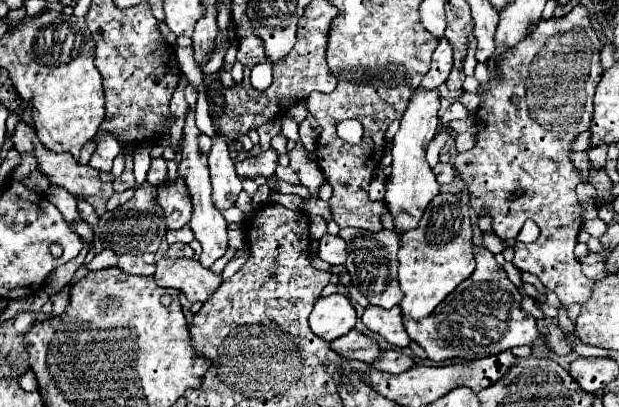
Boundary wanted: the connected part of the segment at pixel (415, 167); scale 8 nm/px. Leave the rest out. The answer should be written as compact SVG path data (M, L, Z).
M418 86L412 94L412 100L408 102L408 108L400 120L400 130L396 132L392 140L392 174L386 188L386 206L390 214L394 216L394 230L406 232L418 226L422 212L430 204L430 200L440 194L440 184L434 178L432 168L426 162L426 148L430 140L436 136L438 130L438 110L440 110L440 92L438 88L426 90Z

